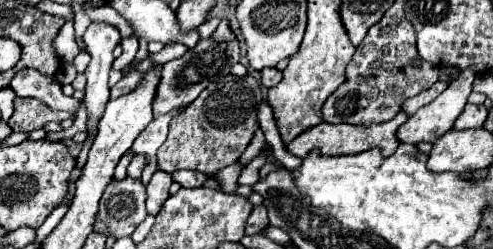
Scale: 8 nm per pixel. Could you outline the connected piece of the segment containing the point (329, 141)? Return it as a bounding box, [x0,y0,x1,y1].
[286,110,408,158]

